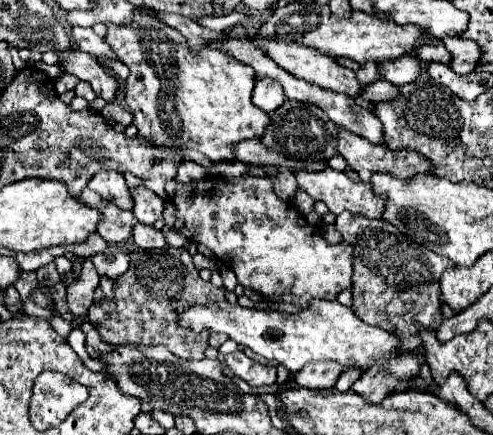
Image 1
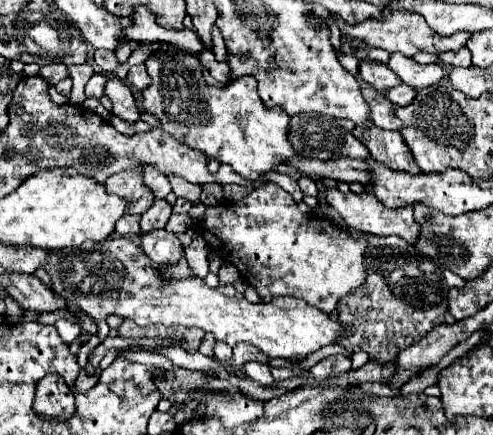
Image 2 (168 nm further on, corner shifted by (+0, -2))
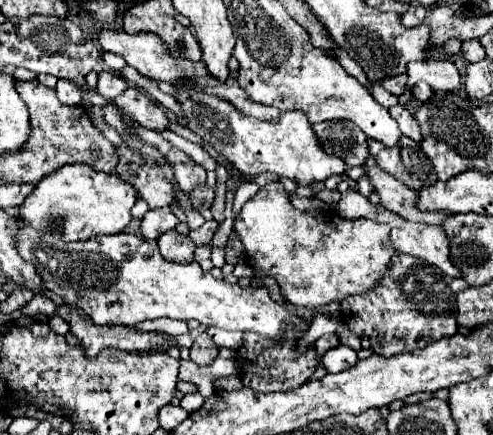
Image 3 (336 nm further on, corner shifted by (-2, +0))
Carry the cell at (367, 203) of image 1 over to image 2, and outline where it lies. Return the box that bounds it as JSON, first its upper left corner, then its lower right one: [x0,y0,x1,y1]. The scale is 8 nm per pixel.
[324,187,420,243]

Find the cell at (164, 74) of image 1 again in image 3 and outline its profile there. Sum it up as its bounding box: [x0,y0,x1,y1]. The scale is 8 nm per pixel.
[178,85,346,187]

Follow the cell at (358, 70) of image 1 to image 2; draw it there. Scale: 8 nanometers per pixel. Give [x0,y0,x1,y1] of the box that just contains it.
[358,59,402,93]

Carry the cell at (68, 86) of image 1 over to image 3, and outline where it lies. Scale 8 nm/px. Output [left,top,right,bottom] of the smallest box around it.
[56,79,82,105]

